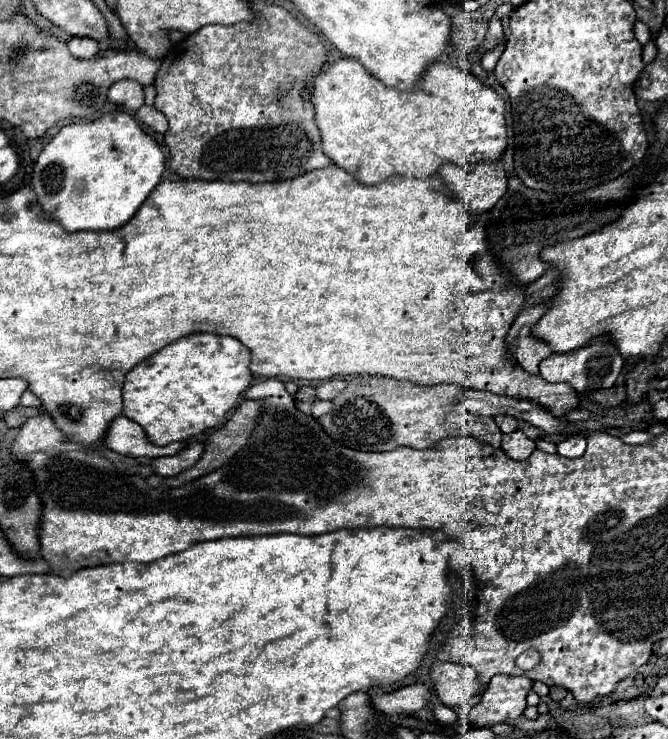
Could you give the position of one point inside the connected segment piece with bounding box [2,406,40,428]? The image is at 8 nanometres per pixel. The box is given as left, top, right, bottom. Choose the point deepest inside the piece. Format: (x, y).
(16, 418)

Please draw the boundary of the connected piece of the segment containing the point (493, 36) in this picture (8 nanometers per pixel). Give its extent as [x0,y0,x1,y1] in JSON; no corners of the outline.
[476,18,504,56]

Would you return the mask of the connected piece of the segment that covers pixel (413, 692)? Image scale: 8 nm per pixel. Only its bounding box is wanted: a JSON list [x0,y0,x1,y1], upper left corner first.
[372,684,432,714]

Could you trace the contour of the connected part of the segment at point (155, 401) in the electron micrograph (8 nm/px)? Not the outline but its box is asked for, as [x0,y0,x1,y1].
[122,332,250,446]

